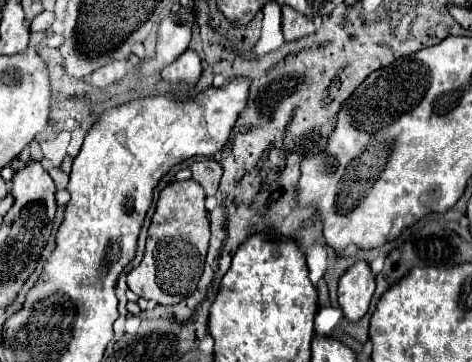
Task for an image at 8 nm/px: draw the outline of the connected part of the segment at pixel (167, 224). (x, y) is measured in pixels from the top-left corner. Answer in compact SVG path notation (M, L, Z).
M195 179L175 181L167 185L157 201L155 215L149 225L149 239L143 261L127 273L129 289L143 299L161 305L175 305L189 297L203 273L209 247L209 219L205 209L205 191Z

